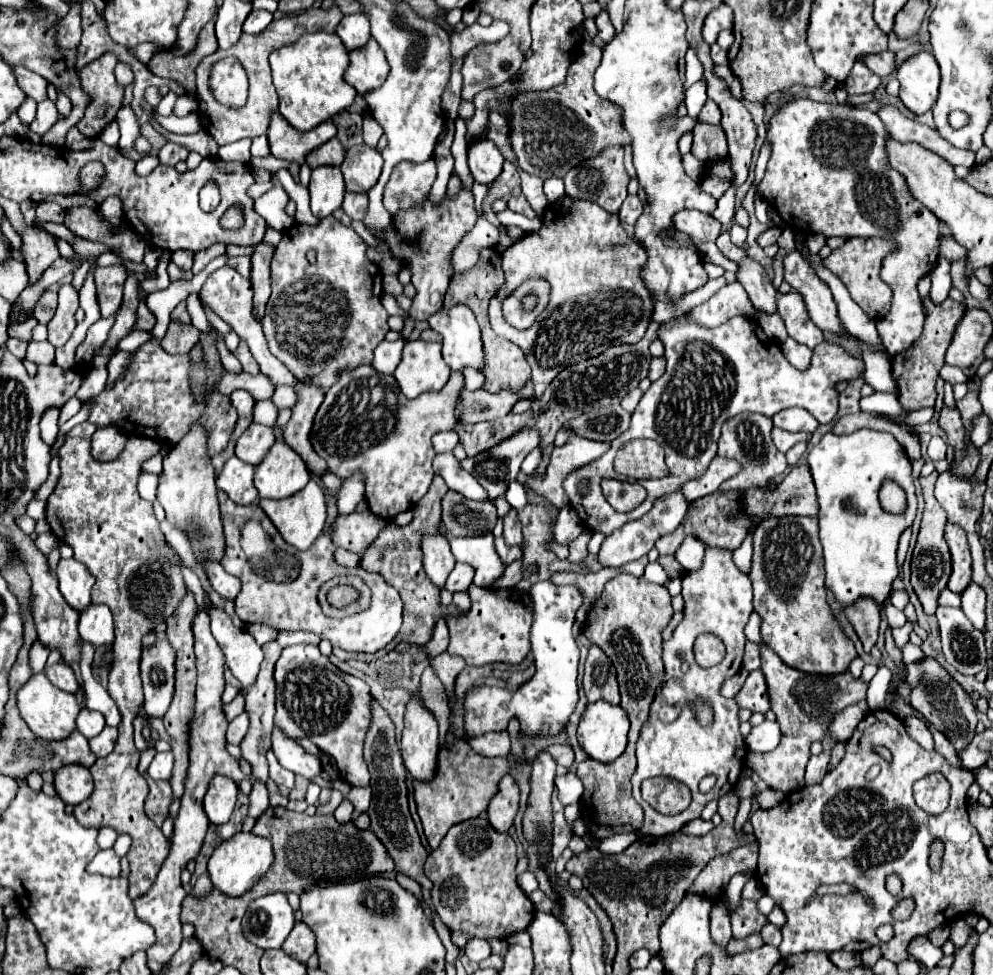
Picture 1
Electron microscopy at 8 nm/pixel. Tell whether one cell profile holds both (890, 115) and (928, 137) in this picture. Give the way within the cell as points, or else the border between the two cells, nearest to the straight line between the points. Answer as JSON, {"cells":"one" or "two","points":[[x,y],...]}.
{"cells":"one","points":[[917,137]]}

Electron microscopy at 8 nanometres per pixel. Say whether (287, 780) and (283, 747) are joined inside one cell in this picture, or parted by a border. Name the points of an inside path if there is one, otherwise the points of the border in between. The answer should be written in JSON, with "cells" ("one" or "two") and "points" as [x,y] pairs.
{"cells":"two","points":[[271,749],[273,750],[275,757],[278,759],[278,762],[284,768],[287,768],[291,772],[294,772],[295,776]]}

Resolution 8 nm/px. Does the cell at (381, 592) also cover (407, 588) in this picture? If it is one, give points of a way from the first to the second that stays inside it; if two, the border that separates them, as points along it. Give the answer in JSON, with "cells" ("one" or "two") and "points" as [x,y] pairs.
{"cells":"two","points":[[351,653],[376,653],[386,649],[394,641],[403,624],[403,602],[398,591],[393,586],[390,586],[380,573],[371,573],[359,567]]}

